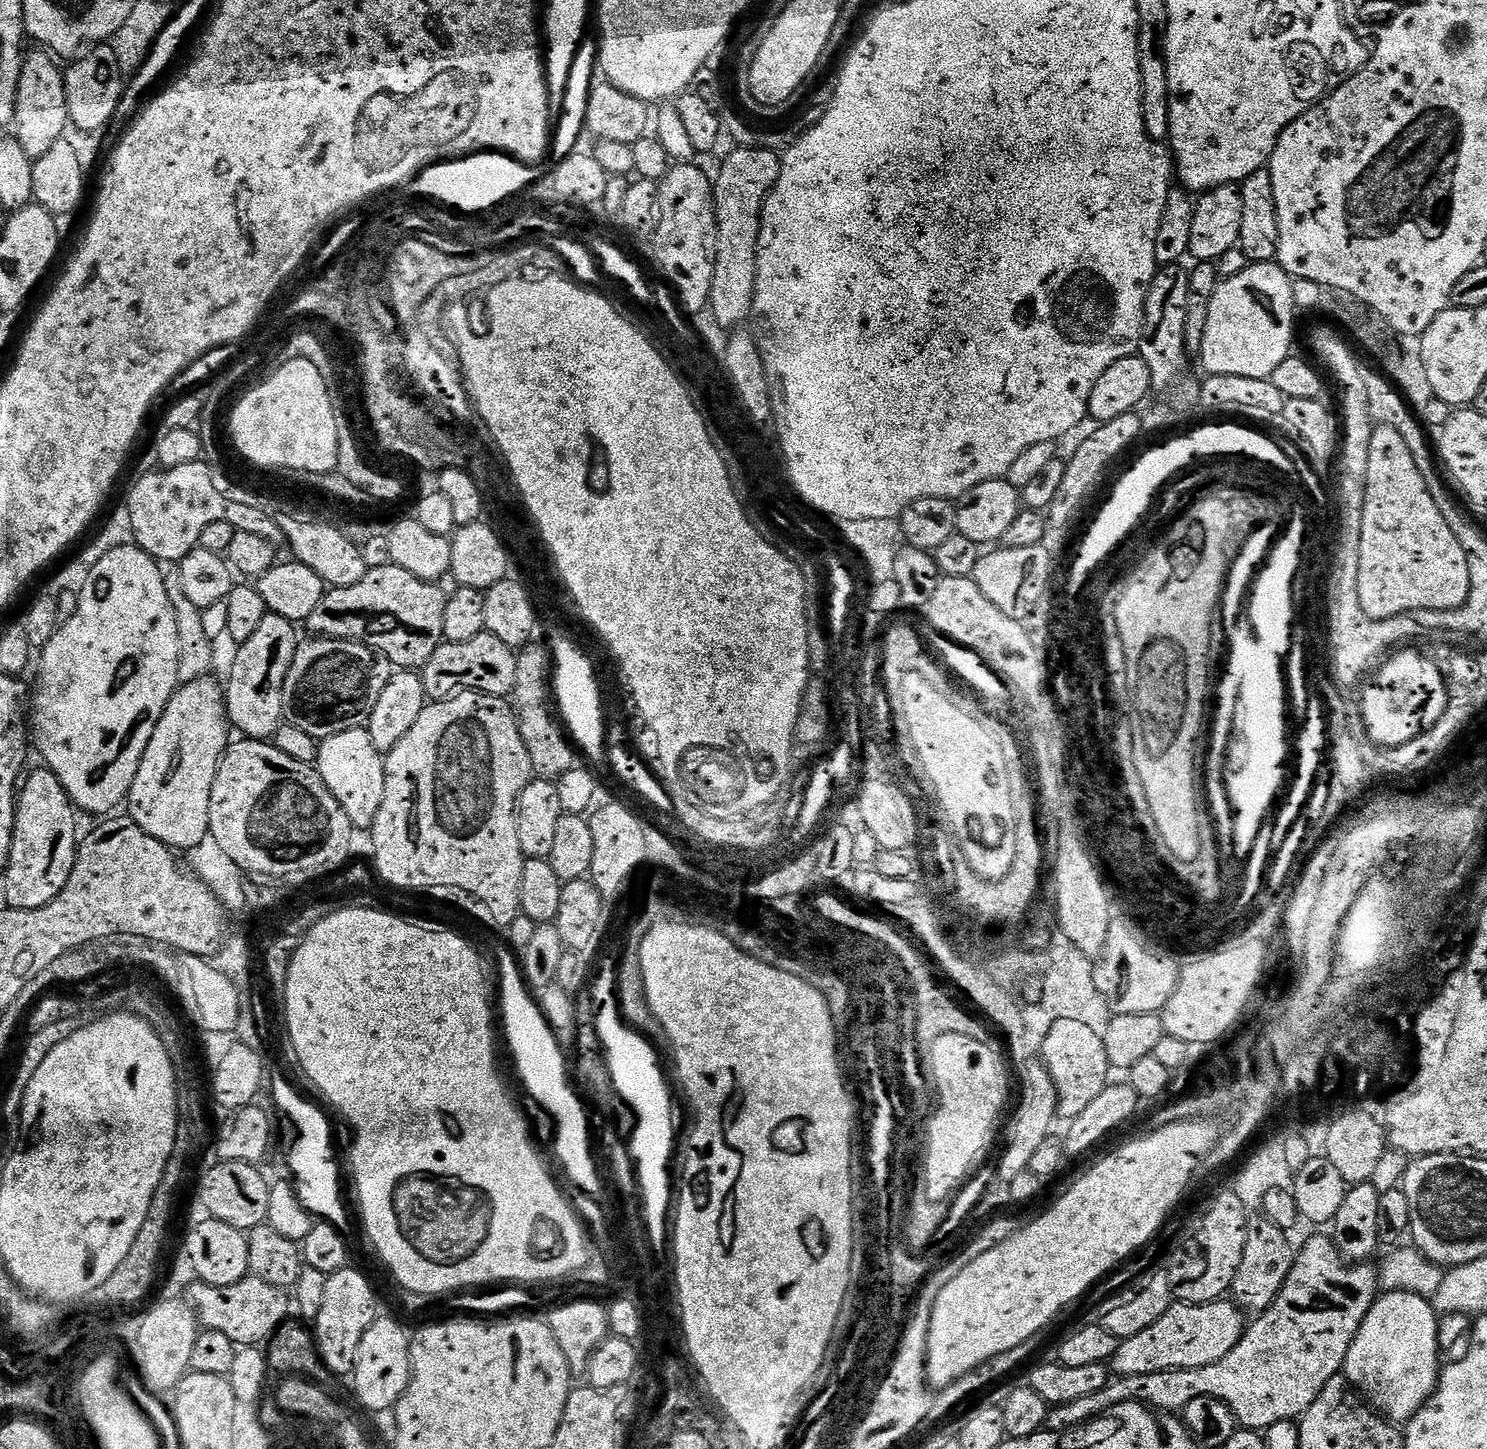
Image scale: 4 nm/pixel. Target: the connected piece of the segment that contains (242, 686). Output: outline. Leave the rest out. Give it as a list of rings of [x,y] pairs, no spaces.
[[[269,612],[266,618],[262,618],[258,630],[254,630],[253,637],[249,638],[245,644],[239,645],[235,649],[236,661],[232,664],[232,669],[228,672],[228,684],[224,688],[224,701],[228,703],[228,723],[233,729],[236,728],[245,737],[267,741],[275,737],[277,730],[280,729],[284,715],[284,687],[286,686],[286,674],[294,662],[296,645],[297,625],[293,621],[282,618],[278,614]]]

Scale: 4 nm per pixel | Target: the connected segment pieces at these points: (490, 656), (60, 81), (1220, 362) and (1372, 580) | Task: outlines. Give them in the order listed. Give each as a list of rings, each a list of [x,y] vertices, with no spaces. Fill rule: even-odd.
[[[485,631],[478,634],[478,638],[470,638],[470,642],[442,642],[434,654],[423,666],[424,695],[429,701],[446,700],[458,692],[485,692],[488,696],[511,697],[514,690],[514,678],[518,675],[517,653],[502,638],[494,638],[494,634]]]
[[[29,51],[24,57],[22,74],[18,82],[18,106],[14,125],[14,138],[22,142],[22,150],[26,150],[32,161],[42,158],[42,154],[49,153],[54,142],[65,139],[67,132],[64,131],[69,131],[70,128],[66,110],[64,72],[47,51],[35,51]]]
[[[1249,263],[1242,274],[1234,274],[1234,278],[1220,280],[1216,285],[1216,293],[1210,300],[1210,318],[1206,318],[1206,334],[1202,338],[1202,346],[1198,359],[1204,363],[1204,372],[1209,376],[1218,374],[1238,374],[1238,378],[1269,379],[1278,370],[1278,365],[1285,358],[1293,355],[1292,327],[1296,324],[1298,309],[1292,297],[1293,279],[1280,269],[1279,264]]]
[[[1381,424],[1371,429],[1364,458],[1365,502],[1362,506],[1361,545],[1358,547],[1358,597],[1372,620],[1389,621],[1392,616],[1420,614],[1423,608],[1440,612],[1460,608],[1470,594],[1470,566],[1460,537],[1450,530],[1448,518],[1426,490],[1426,478],[1414,462],[1406,438],[1394,426]]]

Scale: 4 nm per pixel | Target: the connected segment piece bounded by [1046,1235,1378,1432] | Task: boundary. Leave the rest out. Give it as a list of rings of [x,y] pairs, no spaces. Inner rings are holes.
[[[1331,1235],[1310,1237],[1305,1242],[1304,1249],[1296,1252],[1296,1262],[1274,1302],[1253,1319],[1256,1320],[1253,1324],[1251,1321],[1245,1327],[1244,1337],[1240,1339],[1238,1346],[1234,1346],[1234,1350],[1230,1350],[1230,1354],[1226,1354],[1226,1358],[1218,1358],[1218,1362],[1210,1362],[1210,1366],[1113,1379],[1105,1388],[1086,1398],[1055,1405],[1048,1413],[1047,1431],[1067,1432],[1103,1416],[1114,1406],[1131,1400],[1139,1400],[1161,1414],[1180,1414],[1183,1413],[1186,1402],[1203,1396],[1226,1402],[1226,1406],[1234,1410],[1237,1425],[1244,1430],[1266,1430],[1274,1426],[1274,1422],[1295,1421],[1303,1416],[1314,1398],[1322,1394],[1322,1386],[1326,1386],[1330,1378],[1343,1373],[1346,1354],[1350,1354],[1350,1346],[1366,1314],[1378,1298],[1378,1272],[1372,1266],[1368,1262],[1353,1266],[1345,1260],[1343,1254],[1336,1249],[1335,1239]]]

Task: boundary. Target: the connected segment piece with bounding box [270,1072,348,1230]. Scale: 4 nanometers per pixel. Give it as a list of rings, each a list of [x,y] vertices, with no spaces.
[[[276,1072],[273,1076],[271,1073],[270,1088],[271,1084],[272,1096],[276,1099],[277,1106],[288,1115],[289,1122],[296,1127],[296,1132],[300,1135],[288,1156],[300,1201],[313,1217],[332,1224],[335,1228],[347,1229],[348,1212],[344,1209],[343,1198],[340,1197],[340,1168],[336,1165],[335,1154],[332,1153],[332,1128],[328,1125],[323,1110],[315,1108],[310,1101],[303,1100],[282,1073]]]

